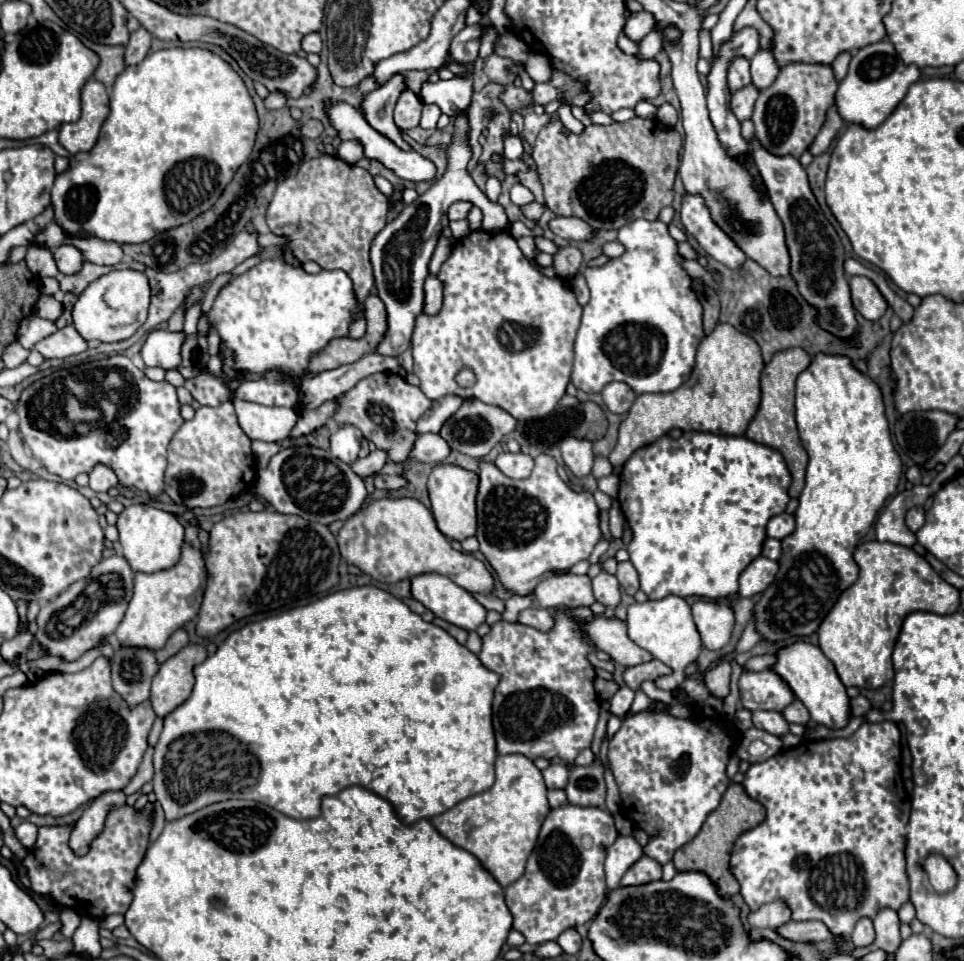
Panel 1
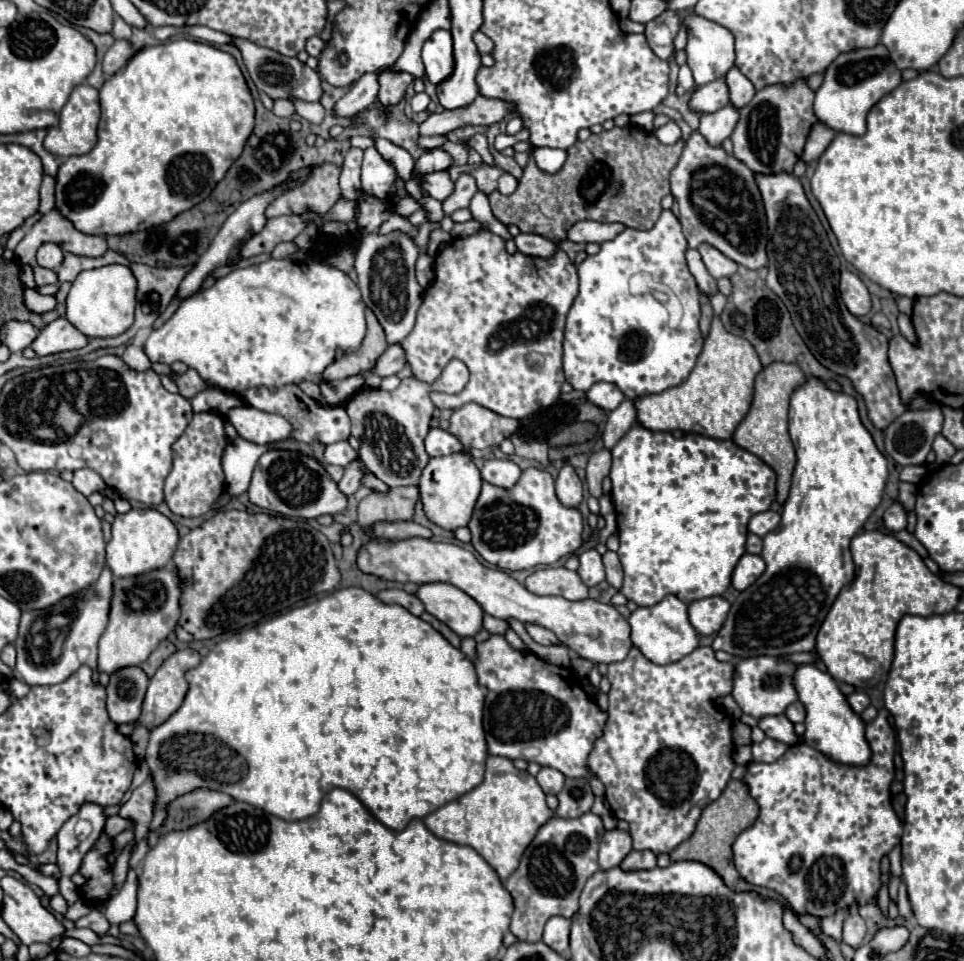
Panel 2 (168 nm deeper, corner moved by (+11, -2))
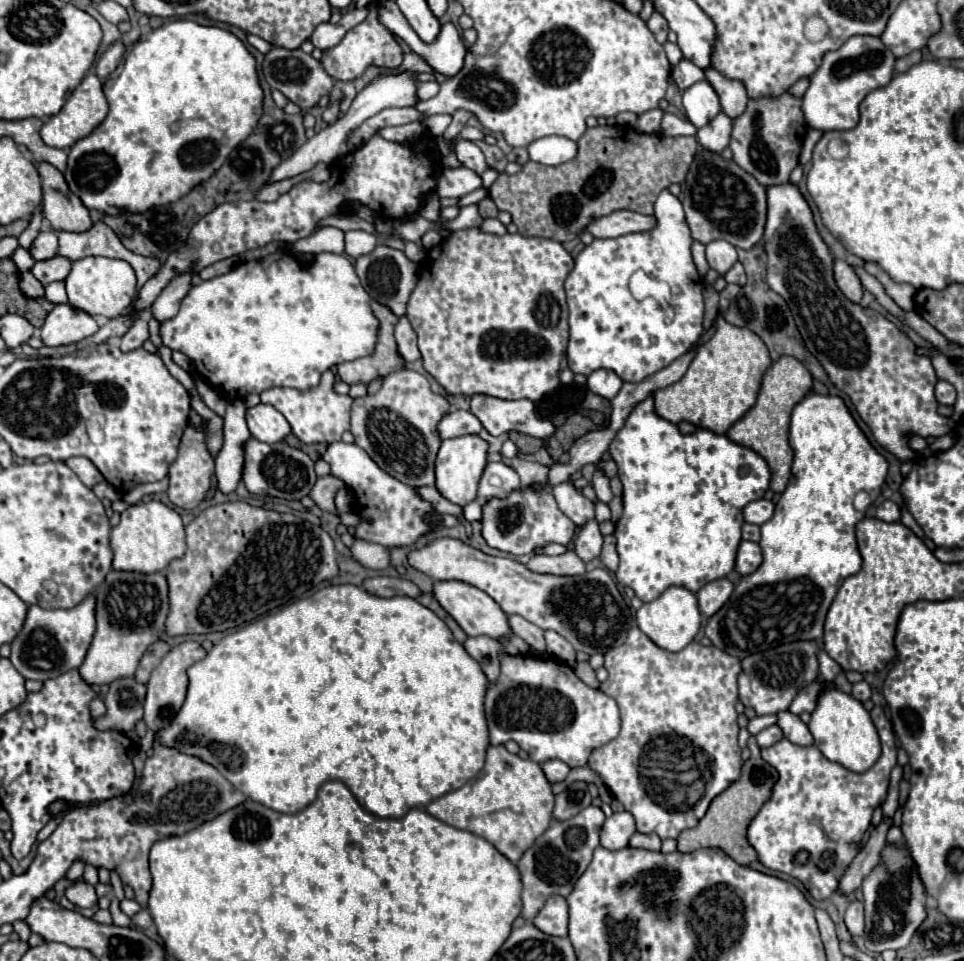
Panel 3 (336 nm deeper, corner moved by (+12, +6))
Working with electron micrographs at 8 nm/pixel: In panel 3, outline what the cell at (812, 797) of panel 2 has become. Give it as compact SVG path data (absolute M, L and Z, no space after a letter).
M880 706L870 712L882 740L878 762L862 772L852 774L820 754L816 746L804 748L782 738L762 750L762 758L772 764L780 778L772 798L762 806L748 826L748 840L758 852L758 860L772 868L798 878L816 900L828 898L856 856L858 844L872 822L872 812L886 798L890 770L896 766L896 738L892 724Z

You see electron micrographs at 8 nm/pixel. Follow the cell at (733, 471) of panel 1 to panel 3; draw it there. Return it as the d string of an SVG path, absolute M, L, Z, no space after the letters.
M652 394L644 402L636 404L632 408L632 414L628 414L628 418L624 420L624 426L620 428L620 434L616 434L616 438L610 442L610 454L612 454L612 460L618 464L618 476L620 476L622 484L624 484L624 496L622 496L624 498L624 514L616 522L616 530L614 530L616 550L618 550L618 556L620 556L620 566L616 570L616 578L618 578L618 582L622 586L632 588L642 602L652 602L670 586L682 586L682 588L688 588L692 592L698 592L704 584L708 584L712 580L718 580L718 578L724 578L734 570L736 550L738 550L738 544L742 540L740 538L740 530L742 530L742 524L744 524L742 508L748 502L762 498L764 492L768 490L768 482L770 482L770 468L768 468L766 460L760 454L732 442L724 434L714 434L714 432L704 430L704 428L698 428L692 434L680 434L676 424L672 424L672 422L668 422L668 420L664 420L664 418L660 418L656 414Z

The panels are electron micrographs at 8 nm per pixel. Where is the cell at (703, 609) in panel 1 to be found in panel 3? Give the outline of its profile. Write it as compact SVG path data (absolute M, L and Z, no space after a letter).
M720 578L714 582L708 582L702 590L698 590L698 604L700 604L700 612L710 618L712 614L716 614L716 610L720 610L724 606L724 602L730 598L734 590L734 584L728 578Z

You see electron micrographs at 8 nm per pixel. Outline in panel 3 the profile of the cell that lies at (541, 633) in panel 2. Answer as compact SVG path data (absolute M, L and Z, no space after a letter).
M548 630L546 632L546 644L548 644L548 654L558 660L558 662L564 662L568 666L576 666L576 652L572 648L572 644L568 640L564 640L560 634Z

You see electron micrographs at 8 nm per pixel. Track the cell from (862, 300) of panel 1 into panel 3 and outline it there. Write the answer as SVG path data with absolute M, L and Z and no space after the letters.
M836 260L834 262L834 280L838 284L838 288L842 290L842 294L852 300L852 302L860 302L862 298L862 284L860 278L856 276L854 268L844 262L844 260Z

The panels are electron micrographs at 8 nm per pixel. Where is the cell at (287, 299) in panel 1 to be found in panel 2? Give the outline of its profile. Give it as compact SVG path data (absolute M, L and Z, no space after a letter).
M269 258L267 262L261 262L261 264L253 264L253 266L247 266L247 268L235 268L231 270L227 276L219 278L211 288L187 298L181 302L181 306L177 308L177 312L157 330L153 330L143 346L147 358L151 362L163 362L163 364L173 364L177 360L185 362L187 366L195 368L199 372L199 376L203 380L207 380L209 384L213 384L215 388L219 390L225 390L225 392L233 392L233 394L243 394L247 388L253 388L253 386L267 386L269 390L277 390L285 384L297 384L301 380L311 380L311 382L321 382L321 372L325 370L325 366L329 366L335 358L335 350L341 348L343 352L353 352L361 346L361 340L365 336L365 302L361 298L361 292L359 288L355 286L355 282L343 274L341 270L333 268L333 266L327 266L327 264L311 264L307 272L303 272L299 268L299 264L283 258L283 260L275 260L275 258Z

